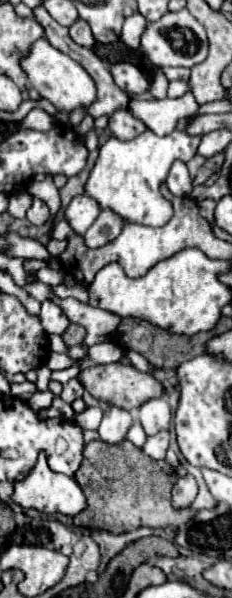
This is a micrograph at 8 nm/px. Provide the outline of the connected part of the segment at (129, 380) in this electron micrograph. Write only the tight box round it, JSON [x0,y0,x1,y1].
[78,362,164,410]

